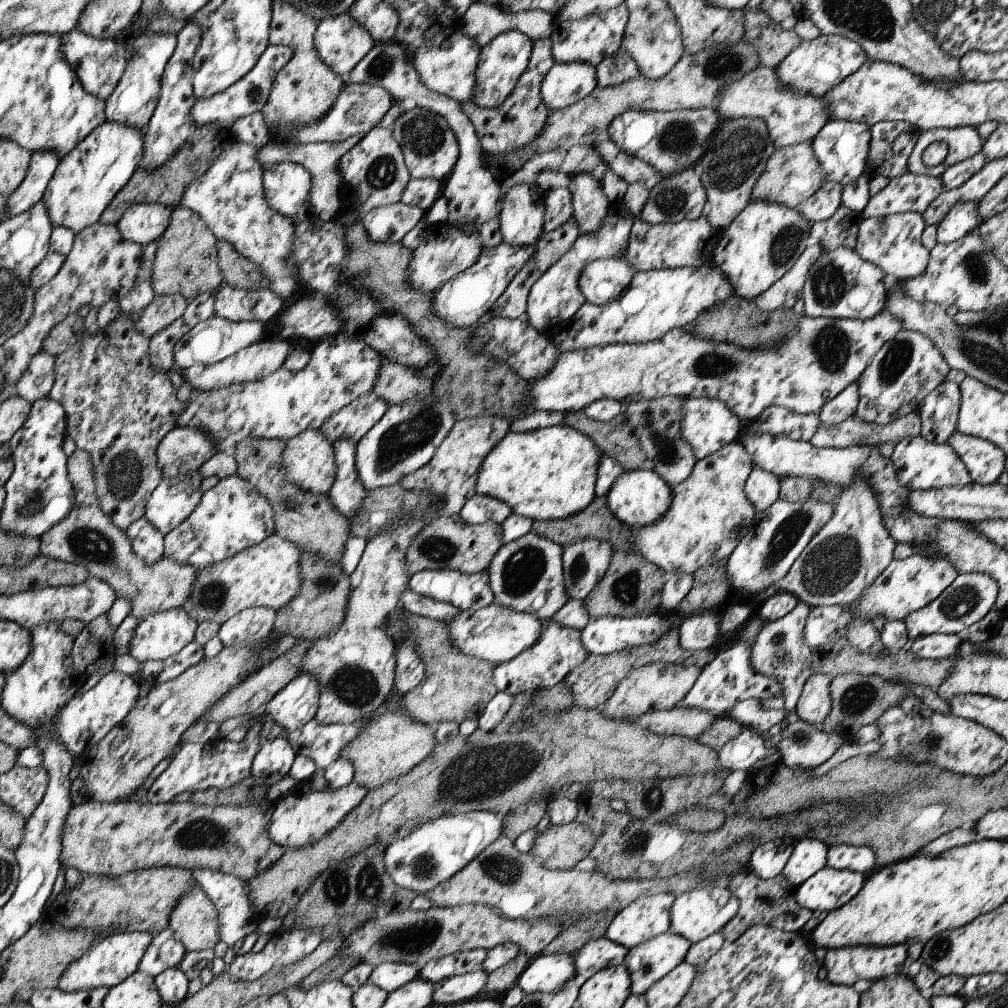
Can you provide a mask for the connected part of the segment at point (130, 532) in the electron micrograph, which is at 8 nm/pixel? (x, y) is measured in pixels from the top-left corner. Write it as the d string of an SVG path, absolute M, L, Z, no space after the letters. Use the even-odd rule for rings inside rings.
M144 517L134 520L128 526L126 534L134 548L134 554L146 564L156 564L162 560L165 536L149 520Z

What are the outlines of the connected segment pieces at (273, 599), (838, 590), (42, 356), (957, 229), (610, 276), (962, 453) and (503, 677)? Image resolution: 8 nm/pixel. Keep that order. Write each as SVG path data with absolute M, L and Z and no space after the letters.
M274 533L260 544L250 546L232 558L226 558L217 565L206 566L205 569L197 569L193 593L183 609L199 623L210 621L219 625L250 607L280 610L301 589L301 551L289 539Z
M858 476L835 504L832 518L826 522L796 558L790 572L770 586L768 596L778 591L793 594L809 607L840 606L844 610L854 610L862 590L872 586L872 582L886 570L894 559L894 542L888 529L882 524L882 512L868 478Z
M44 351L38 353L18 380L14 394L30 404L48 397L54 384L54 362L55 356Z
M958 202L950 208L946 218L937 224L937 242L950 244L969 232L976 231L981 223L978 202Z
M600 258L584 266L578 288L585 301L605 305L626 290L634 274L626 259Z
M956 431L947 443L960 457L974 483L990 485L1004 472L1006 453L992 442Z
M547 619L542 624L540 638L534 646L518 654L514 660L495 664L494 684L499 691L503 690L512 697L524 692L535 693L538 689L550 688L564 681L565 676L580 666L588 656L590 652L584 648L579 630L558 626L558 622Z

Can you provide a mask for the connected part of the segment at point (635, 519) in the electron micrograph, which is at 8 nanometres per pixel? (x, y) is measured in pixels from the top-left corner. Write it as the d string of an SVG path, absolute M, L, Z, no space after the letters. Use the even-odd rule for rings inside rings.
M642 468L640 470L624 471L622 476L618 478L618 482L612 484L610 492L606 497L608 508L612 514L627 528L644 528L648 524L654 524L656 520L660 520L666 510L672 504L673 489L668 486L663 478L652 468Z

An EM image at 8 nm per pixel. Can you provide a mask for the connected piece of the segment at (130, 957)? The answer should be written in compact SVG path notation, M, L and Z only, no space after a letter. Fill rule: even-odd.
M123 932L104 937L94 942L81 958L78 958L62 974L58 987L64 992L78 992L79 990L94 990L98 987L108 988L124 982L134 972L138 971L146 950L153 942L150 932Z

